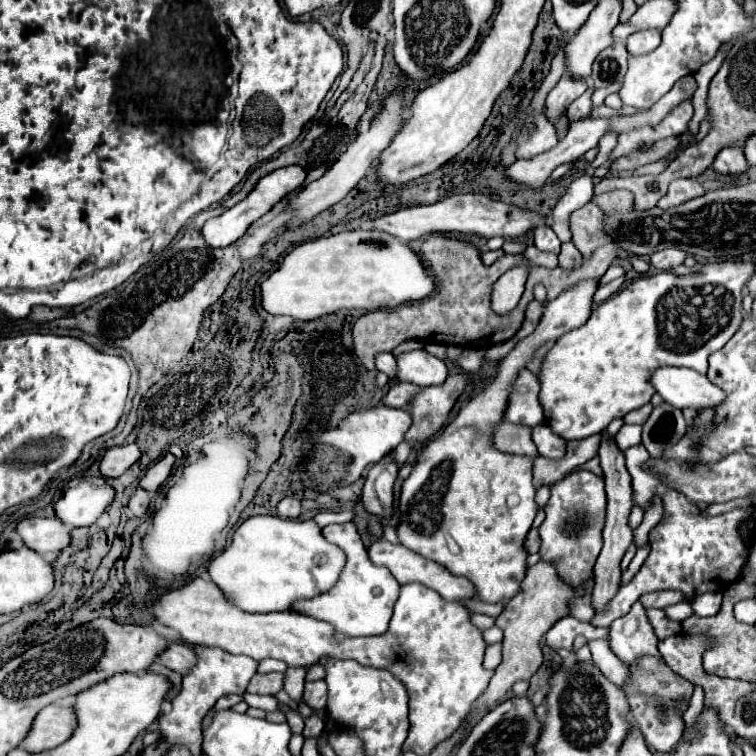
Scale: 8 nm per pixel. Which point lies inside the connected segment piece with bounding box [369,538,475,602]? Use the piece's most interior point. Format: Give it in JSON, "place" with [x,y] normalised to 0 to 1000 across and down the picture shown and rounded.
{"place":[537,749]}

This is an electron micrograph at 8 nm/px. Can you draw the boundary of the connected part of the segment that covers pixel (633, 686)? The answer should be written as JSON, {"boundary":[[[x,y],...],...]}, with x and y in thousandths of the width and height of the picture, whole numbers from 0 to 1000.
{"boundary":[[[858,868],[845,870],[837,881],[832,881],[832,886],[835,886],[835,902],[824,907],[824,913],[829,918],[837,950],[843,952],[848,971],[853,974],[856,984],[864,992],[888,995],[888,989],[893,989],[893,984],[898,981],[903,966],[903,950],[893,944],[893,931],[901,921],[911,926],[917,905],[909,902],[906,897],[898,897],[882,878]]]}

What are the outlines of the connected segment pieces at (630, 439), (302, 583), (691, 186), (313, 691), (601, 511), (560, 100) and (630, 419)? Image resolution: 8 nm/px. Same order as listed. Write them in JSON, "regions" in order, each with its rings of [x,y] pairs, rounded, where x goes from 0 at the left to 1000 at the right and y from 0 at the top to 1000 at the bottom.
{"regions":[[[[824,563],[819,569],[819,574],[813,577],[813,582],[821,585],[821,593],[824,595],[845,587],[848,585],[848,563]]],[[[332,683],[308,706],[306,720],[284,735],[274,754],[292,783],[324,810],[372,810],[396,791],[433,783],[456,749],[456,733],[425,709],[414,688]]],[[[901,235],[901,238],[893,238],[888,241],[885,246],[885,254],[872,265],[872,275],[882,278],[888,272],[898,272],[903,267],[911,267],[917,262],[925,262],[927,257],[933,257],[930,246],[922,241],[922,238],[909,238],[909,235]]],[[[417,899],[417,902],[403,902],[403,918],[401,929],[409,931],[417,939],[425,939],[433,934],[433,907],[430,899]]],[[[763,622],[729,643],[729,659],[721,669],[721,688],[713,698],[716,706],[716,741],[737,746],[737,757],[747,770],[763,775],[784,759],[784,746],[795,730],[795,701],[800,693],[800,648],[798,632]]],[[[747,95],[747,98],[742,101],[742,106],[737,108],[737,114],[726,122],[724,135],[721,135],[724,151],[726,151],[729,161],[731,161],[737,153],[747,151],[750,140],[753,140],[761,130],[766,130],[774,119],[776,119],[776,108],[774,108],[771,103],[758,103],[758,98]]],[[[858,532],[858,534],[853,534],[853,537],[843,540],[843,542],[835,542],[835,545],[824,553],[824,558],[827,558],[827,561],[851,561],[851,558],[858,553],[861,542],[864,542],[864,534]]]]}

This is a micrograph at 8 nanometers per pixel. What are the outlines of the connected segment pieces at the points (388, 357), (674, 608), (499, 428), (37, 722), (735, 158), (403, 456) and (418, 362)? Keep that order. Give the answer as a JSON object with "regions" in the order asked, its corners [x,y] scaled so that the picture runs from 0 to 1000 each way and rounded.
{"regions":[[[[501,466],[499,471],[496,471],[496,484],[499,484],[499,489],[504,489],[504,492],[509,492],[515,500],[517,500],[517,495],[520,495],[520,484],[522,484],[522,476],[520,476],[520,468],[517,466]]],[[[899,796],[884,802],[878,806],[878,808],[885,819],[896,820],[897,823],[903,823],[906,819],[917,812],[917,806],[911,796]]],[[[663,558],[652,566],[652,590],[663,598],[684,601],[684,603],[708,603],[708,587],[702,582],[702,566],[679,563],[673,558]]],[[[65,931],[49,944],[38,971],[30,976],[25,989],[36,992],[41,997],[73,989],[94,974],[97,963],[99,963],[97,939]]],[[[956,196],[943,214],[943,225],[954,233],[980,233],[988,228],[988,222],[991,217],[980,196]]],[[[532,583],[520,597],[521,608],[526,616],[533,615],[541,606],[544,598],[544,589],[537,583]]],[[[541,463],[522,471],[525,476],[525,505],[544,505],[552,511],[575,511],[589,505],[591,484],[586,476],[570,471],[562,463]]]]}

